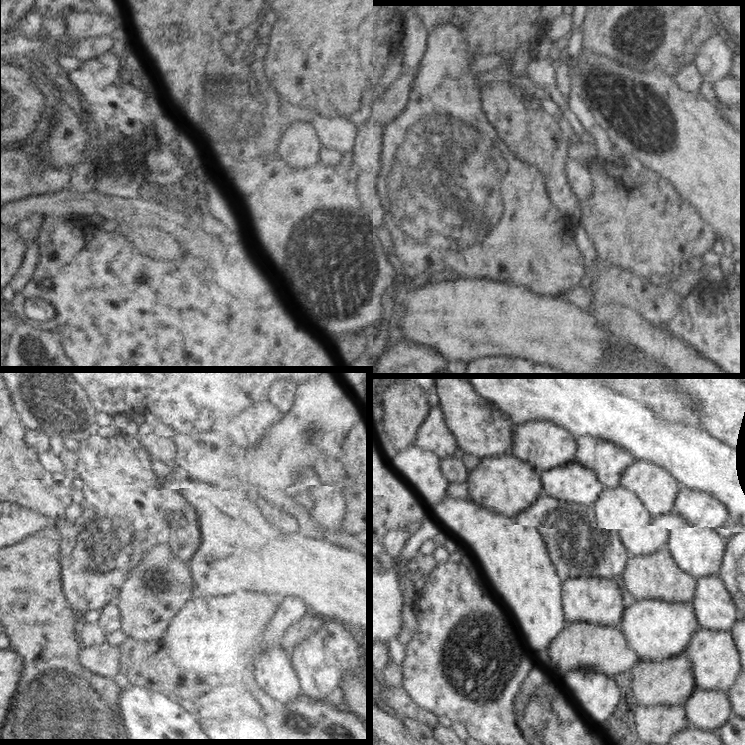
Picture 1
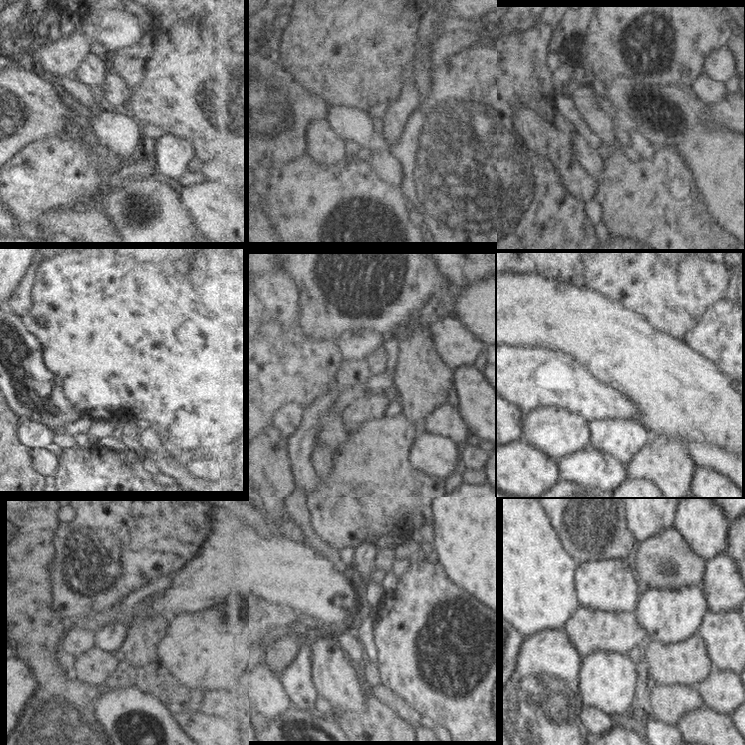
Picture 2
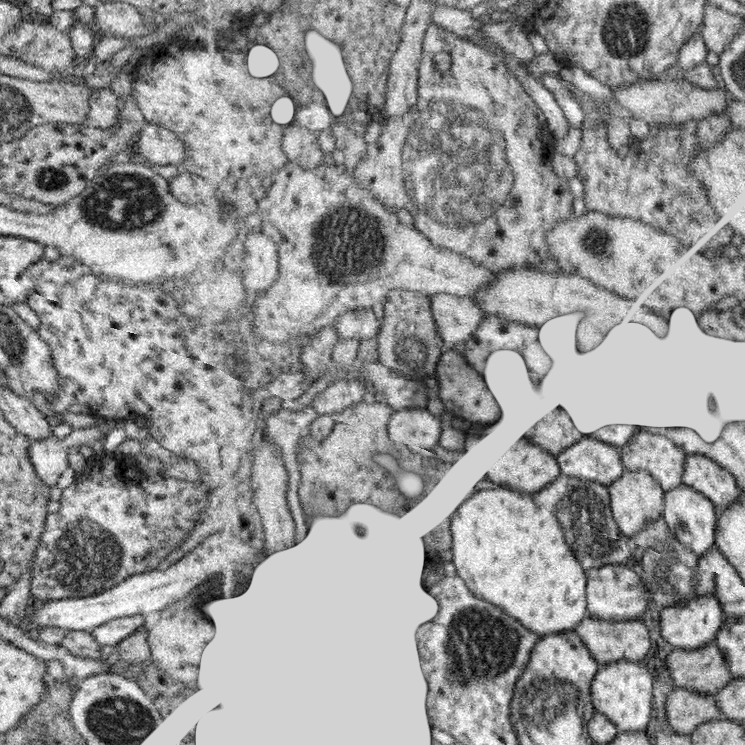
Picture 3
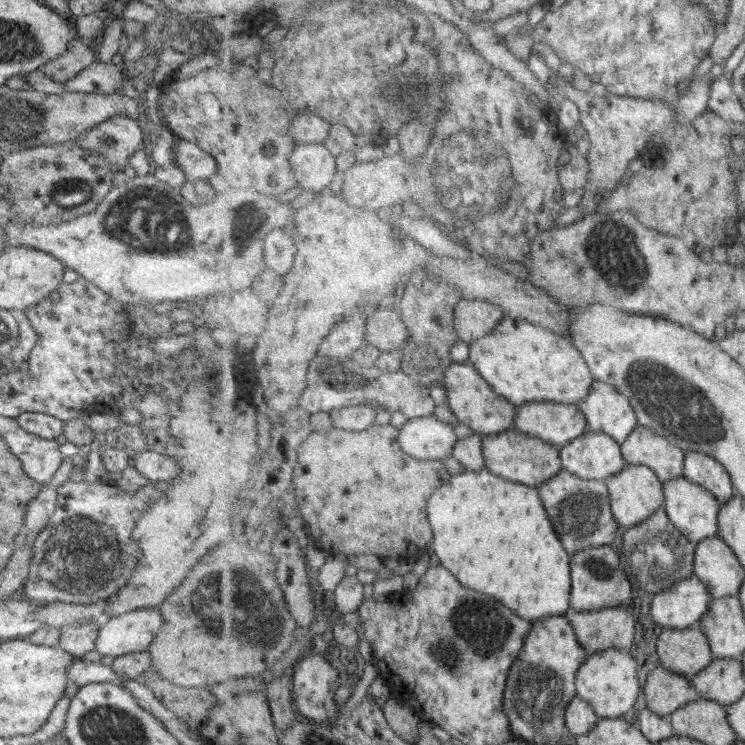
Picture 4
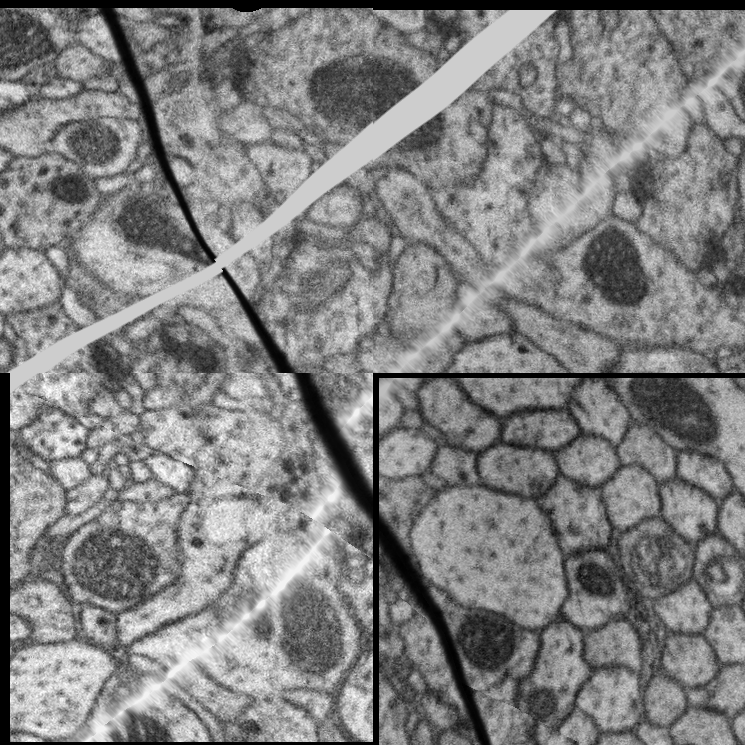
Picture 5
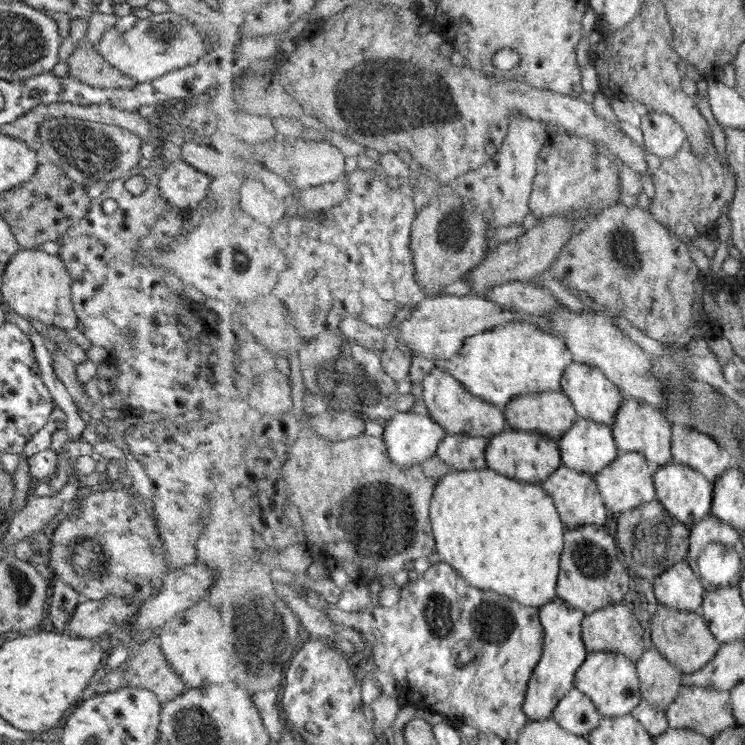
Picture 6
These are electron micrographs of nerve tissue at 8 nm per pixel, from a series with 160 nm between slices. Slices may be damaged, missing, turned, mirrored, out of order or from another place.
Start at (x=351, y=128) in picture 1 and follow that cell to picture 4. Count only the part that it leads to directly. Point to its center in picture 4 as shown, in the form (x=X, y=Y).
(x=307, y=128)

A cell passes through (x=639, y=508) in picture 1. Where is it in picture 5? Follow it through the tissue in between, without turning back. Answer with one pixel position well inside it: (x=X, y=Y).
(x=634, y=496)

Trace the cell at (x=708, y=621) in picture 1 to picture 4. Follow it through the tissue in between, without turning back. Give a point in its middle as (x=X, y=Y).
(x=716, y=563)

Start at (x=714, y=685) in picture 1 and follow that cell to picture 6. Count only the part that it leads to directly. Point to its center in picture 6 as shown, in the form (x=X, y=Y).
(x=725, y=609)

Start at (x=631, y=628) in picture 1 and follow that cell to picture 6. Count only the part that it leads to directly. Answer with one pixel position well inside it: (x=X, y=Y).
(x=679, y=588)

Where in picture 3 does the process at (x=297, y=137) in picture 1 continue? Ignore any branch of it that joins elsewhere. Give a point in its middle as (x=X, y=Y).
(x=302, y=146)

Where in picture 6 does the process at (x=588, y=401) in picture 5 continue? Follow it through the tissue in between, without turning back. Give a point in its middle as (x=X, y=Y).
(x=596, y=397)

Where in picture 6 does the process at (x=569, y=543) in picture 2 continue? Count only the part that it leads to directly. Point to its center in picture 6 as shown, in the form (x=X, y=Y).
(x=579, y=501)

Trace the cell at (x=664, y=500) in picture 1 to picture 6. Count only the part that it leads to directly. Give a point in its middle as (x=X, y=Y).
(x=640, y=427)

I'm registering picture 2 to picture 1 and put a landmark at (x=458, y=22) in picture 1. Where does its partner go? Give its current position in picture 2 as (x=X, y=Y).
(x=479, y=6)

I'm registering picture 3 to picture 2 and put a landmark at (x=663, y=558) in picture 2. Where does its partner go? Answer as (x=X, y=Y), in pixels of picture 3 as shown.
(x=673, y=568)

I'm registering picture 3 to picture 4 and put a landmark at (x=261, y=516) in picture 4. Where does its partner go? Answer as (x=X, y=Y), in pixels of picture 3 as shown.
(x=260, y=510)

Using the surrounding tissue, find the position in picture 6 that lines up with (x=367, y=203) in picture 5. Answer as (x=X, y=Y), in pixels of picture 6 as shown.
(x=382, y=184)

